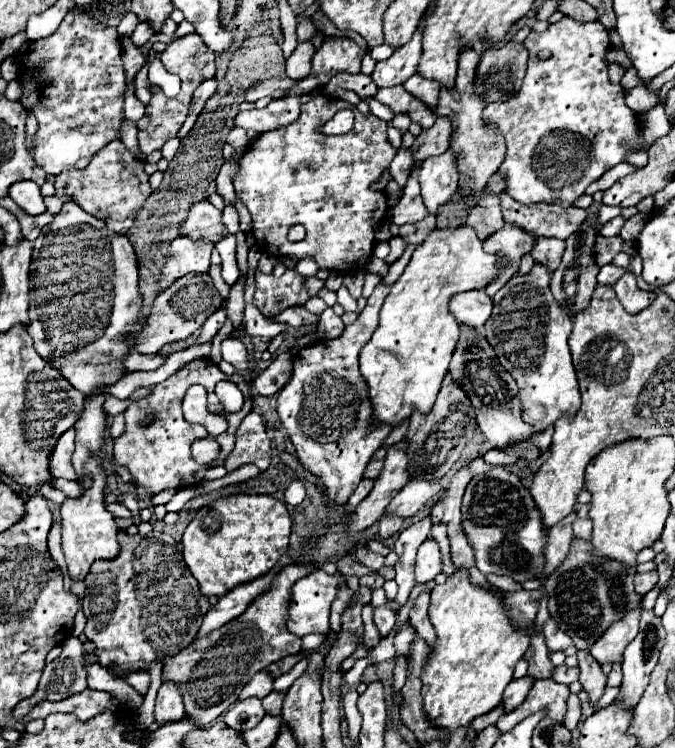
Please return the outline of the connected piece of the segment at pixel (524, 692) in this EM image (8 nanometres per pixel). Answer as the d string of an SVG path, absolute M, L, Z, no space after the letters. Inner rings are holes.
M532 676L516 678L516 680L512 680L512 682L508 684L508 688L506 688L506 692L504 692L504 700L502 700L506 712L508 712L508 710L514 710L516 706L520 706L520 704L526 700L532 684L534 684Z

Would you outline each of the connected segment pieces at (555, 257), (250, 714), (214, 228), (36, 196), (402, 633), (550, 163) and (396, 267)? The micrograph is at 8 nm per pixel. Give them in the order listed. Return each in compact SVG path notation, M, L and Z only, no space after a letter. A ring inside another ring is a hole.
M538 236L530 254L536 262L544 262L550 270L556 270L556 266L560 264L560 258L564 254L564 242L556 240L556 238Z
M246 698L246 700L238 700L226 714L224 714L224 722L228 726L232 726L238 732L244 732L248 728L254 728L262 716L264 716L264 708L260 698Z
M196 204L190 208L190 214L184 220L180 234L190 236L194 240L204 238L204 240L216 242L218 238L222 238L226 234L226 228L224 228L220 216L222 216L222 212L218 208L214 208L212 204Z
M22 180L22 182L14 182L10 186L10 198L30 216L42 214L46 210L44 202L42 202L42 194L40 194L40 186L32 180Z
M406 622L404 626L400 626L396 638L394 638L394 646L396 646L396 654L404 654L408 656L408 648L410 648L410 642L414 640L414 628Z
M564 16L560 22L556 24L550 24L550 28L546 32L530 32L528 38L524 40L524 48L528 50L530 54L530 60L528 60L528 70L526 70L526 76L524 76L524 82L522 82L522 88L520 92L516 94L516 98L510 98L508 102L496 102L496 104L488 104L484 108L484 120L486 120L486 126L488 128L496 128L502 136L504 136L504 142L506 142L506 156L504 156L504 162L500 164L498 168L498 174L504 178L504 184L506 184L506 192L522 202L522 204L532 204L532 202L548 202L548 204L558 204L558 206L570 206L578 196L584 194L586 186L592 184L594 180L598 180L606 170L610 170L612 166L624 162L632 150L630 146L634 146L640 138L640 128L638 128L638 116L624 104L624 88L620 84L612 84L608 80L608 62L606 62L606 51L610 46L610 38L606 28L600 24L600 22L574 22L572 18ZM540 50L550 50L552 56L548 60L540 60L538 58L538 52Z
M408 244L406 246L406 250L404 250L404 254L390 266L390 272L388 272L388 276L384 276L384 282L396 282L398 278L400 278L400 274L404 272L404 268L406 268L406 264L408 264L408 260L410 260L410 256L412 256L412 252L414 252L414 244Z

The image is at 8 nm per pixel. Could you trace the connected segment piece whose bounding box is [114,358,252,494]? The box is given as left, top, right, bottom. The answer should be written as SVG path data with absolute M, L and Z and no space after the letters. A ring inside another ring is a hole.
M196 358L192 360L190 364L182 366L176 374L172 374L168 380L160 382L154 386L154 390L142 398L142 400L136 400L132 402L128 408L126 408L126 430L122 436L118 436L114 440L114 460L128 468L128 472L132 474L132 484L138 486L138 488L144 488L152 494L158 494L166 488L186 488L186 486L194 486L198 482L204 480L204 474L208 468L212 466L220 466L224 464L224 460L228 458L228 454L234 450L234 434L242 422L242 418L252 410L252 398L250 398L250 386L246 384L246 380L240 376L240 374L232 374L232 376L226 376L224 372L218 370L218 366L210 360L210 358ZM220 380L232 380L240 386L242 394L244 394L244 406L240 412L236 414L224 414L226 420L228 420L228 430L224 434L218 436L218 442L220 442L220 448L222 448L222 454L220 458L214 462L214 464L208 464L208 466L202 466L202 464L196 464L192 460L192 454L190 454L190 444L196 440L196 438L204 438L206 436L206 428L200 426L200 424L190 424L184 420L182 416L182 398L186 394L186 390L192 386L192 384L202 384L206 386L208 390L208 410L212 412L222 412L222 404L218 402L216 394L214 394L214 386L220 382ZM152 416L152 422L146 424L146 418Z

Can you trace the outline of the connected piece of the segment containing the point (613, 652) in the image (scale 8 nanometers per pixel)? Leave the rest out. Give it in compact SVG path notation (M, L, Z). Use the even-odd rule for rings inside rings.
M636 610L636 614L628 614L628 618L616 622L616 626L608 628L608 632L604 632L600 636L600 640L590 648L590 654L600 662L622 662L622 652L624 648L636 638L638 634L638 620L640 620L640 612Z

